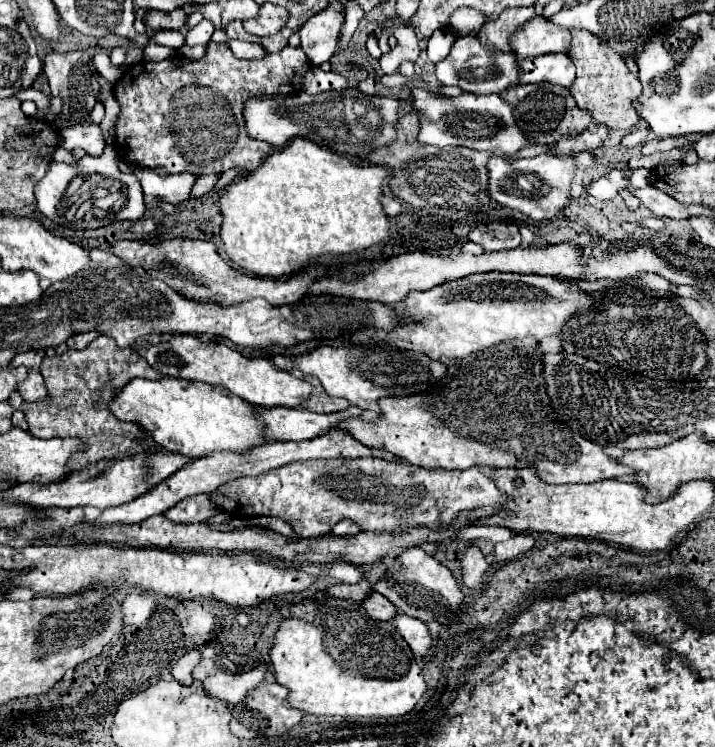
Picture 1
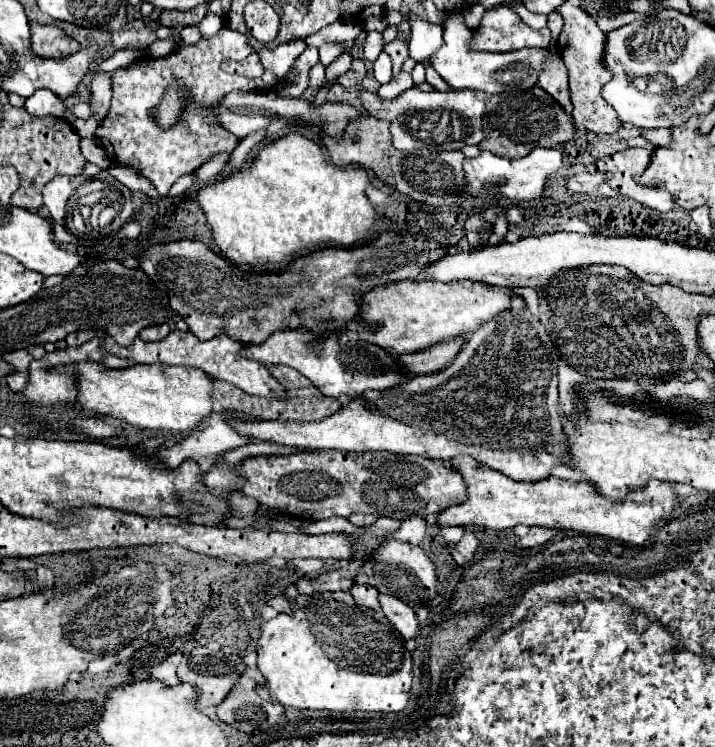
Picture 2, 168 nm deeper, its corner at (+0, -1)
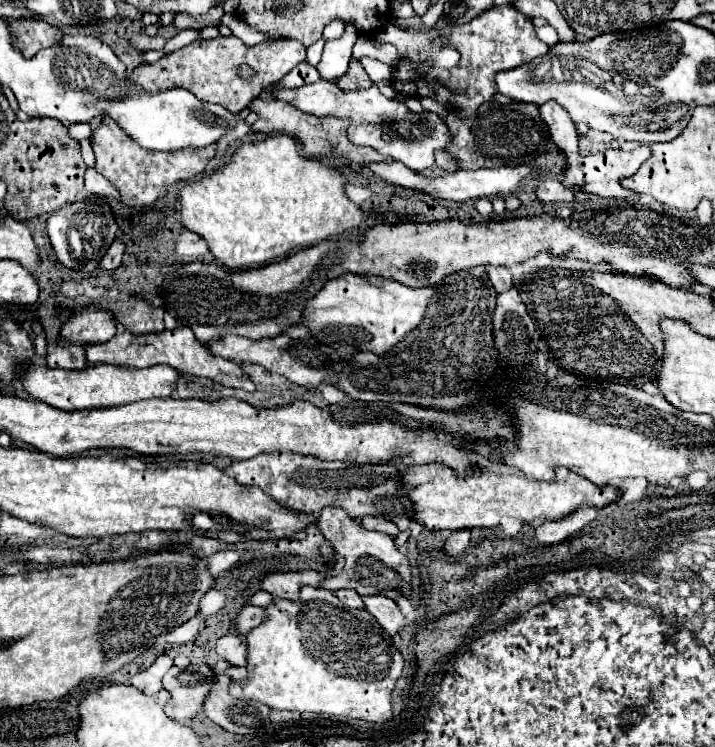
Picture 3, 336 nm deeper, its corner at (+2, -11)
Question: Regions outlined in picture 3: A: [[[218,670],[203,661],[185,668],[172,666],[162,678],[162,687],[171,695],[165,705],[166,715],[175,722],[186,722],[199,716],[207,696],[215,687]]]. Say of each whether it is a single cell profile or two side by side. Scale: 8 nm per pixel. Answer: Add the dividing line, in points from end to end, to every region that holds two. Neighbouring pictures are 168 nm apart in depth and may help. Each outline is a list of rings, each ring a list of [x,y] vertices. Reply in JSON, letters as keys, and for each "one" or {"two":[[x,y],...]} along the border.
{"A":"one"}

